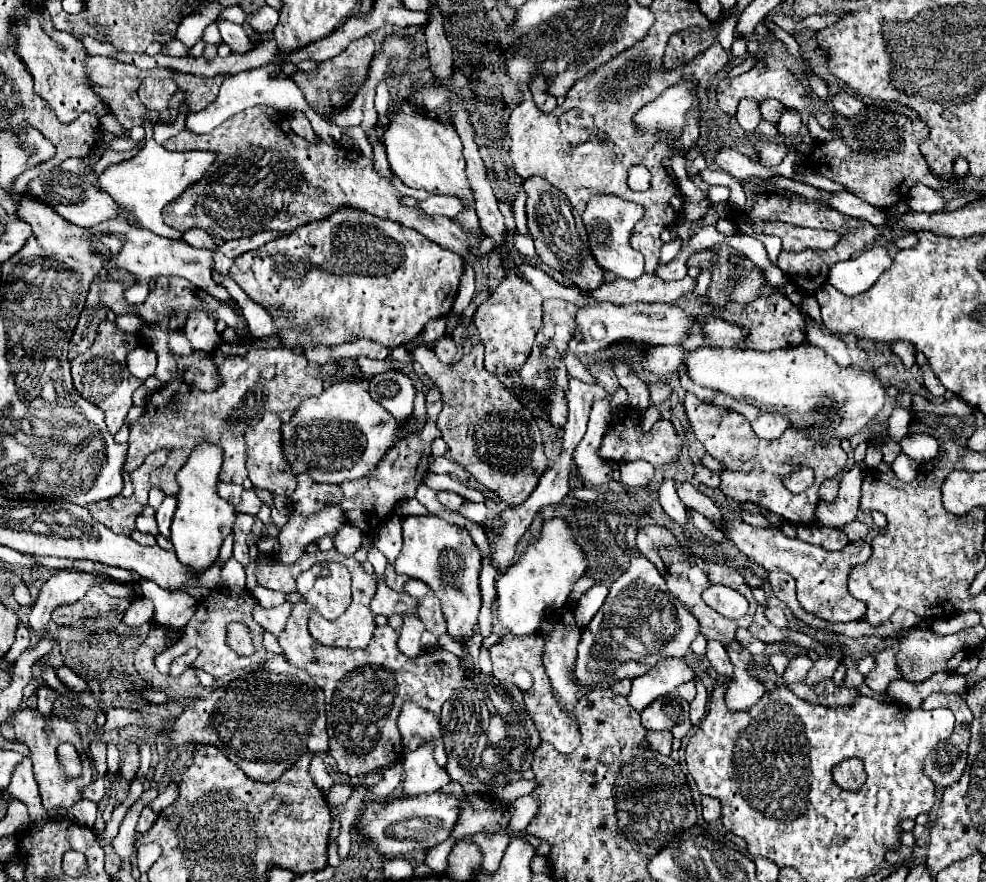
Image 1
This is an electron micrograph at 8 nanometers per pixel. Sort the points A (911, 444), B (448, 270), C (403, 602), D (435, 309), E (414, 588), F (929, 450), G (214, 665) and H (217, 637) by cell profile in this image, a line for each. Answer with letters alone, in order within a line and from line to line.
A F
B D
C
E
G H

